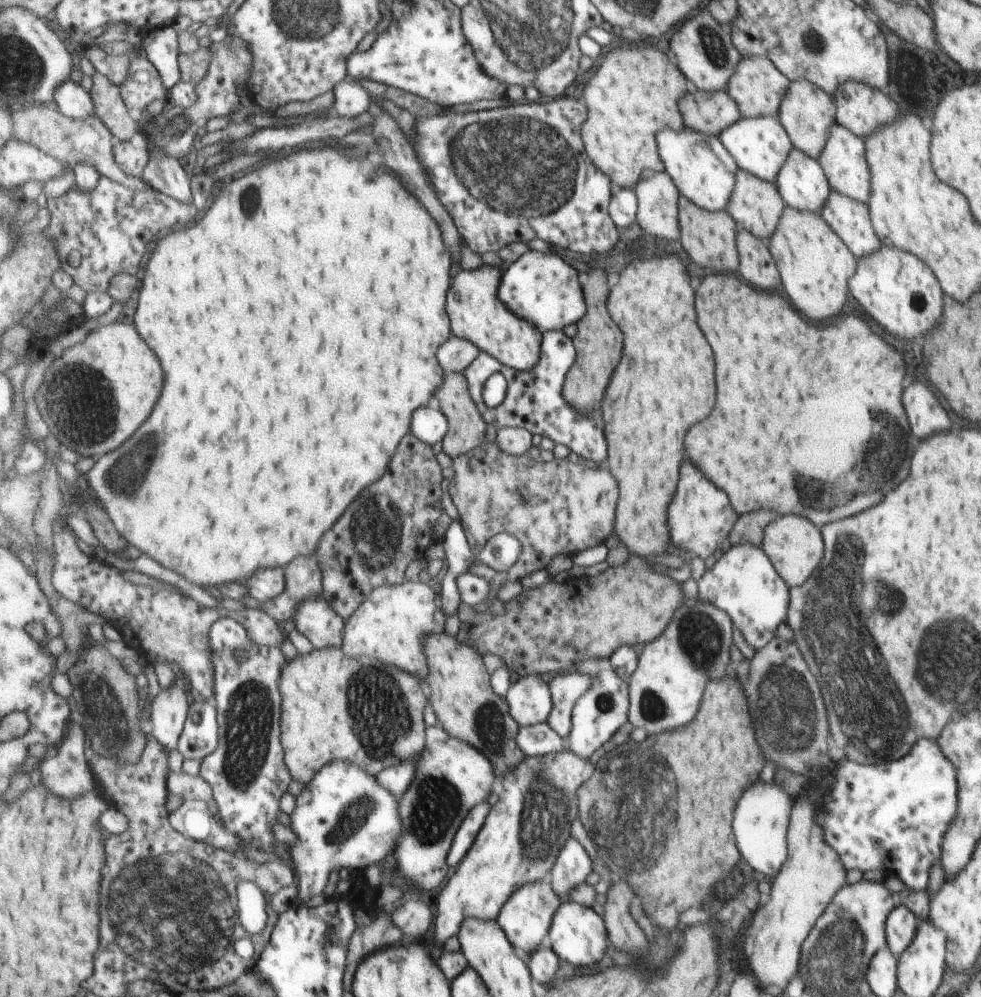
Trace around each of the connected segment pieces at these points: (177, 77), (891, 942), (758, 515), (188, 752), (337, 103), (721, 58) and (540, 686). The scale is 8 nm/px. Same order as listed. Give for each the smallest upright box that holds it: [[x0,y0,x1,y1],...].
[[144,24,182,90],[885,904,919,958],[727,510,777,547],[177,700,219,760],[333,77,372,118],[668,9,741,92],[505,674,554,727]]

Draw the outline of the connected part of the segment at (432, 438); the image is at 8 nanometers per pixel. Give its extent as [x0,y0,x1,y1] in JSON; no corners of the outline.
[411,403,449,444]

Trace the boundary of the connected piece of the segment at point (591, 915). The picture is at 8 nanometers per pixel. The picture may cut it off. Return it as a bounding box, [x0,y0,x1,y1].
[548,900,611,968]

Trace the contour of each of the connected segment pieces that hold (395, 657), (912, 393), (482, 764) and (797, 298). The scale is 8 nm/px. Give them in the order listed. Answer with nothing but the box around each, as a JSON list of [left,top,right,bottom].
[[342,580,445,694],[905,380,951,438],[391,722,499,896],[766,205,855,320]]

